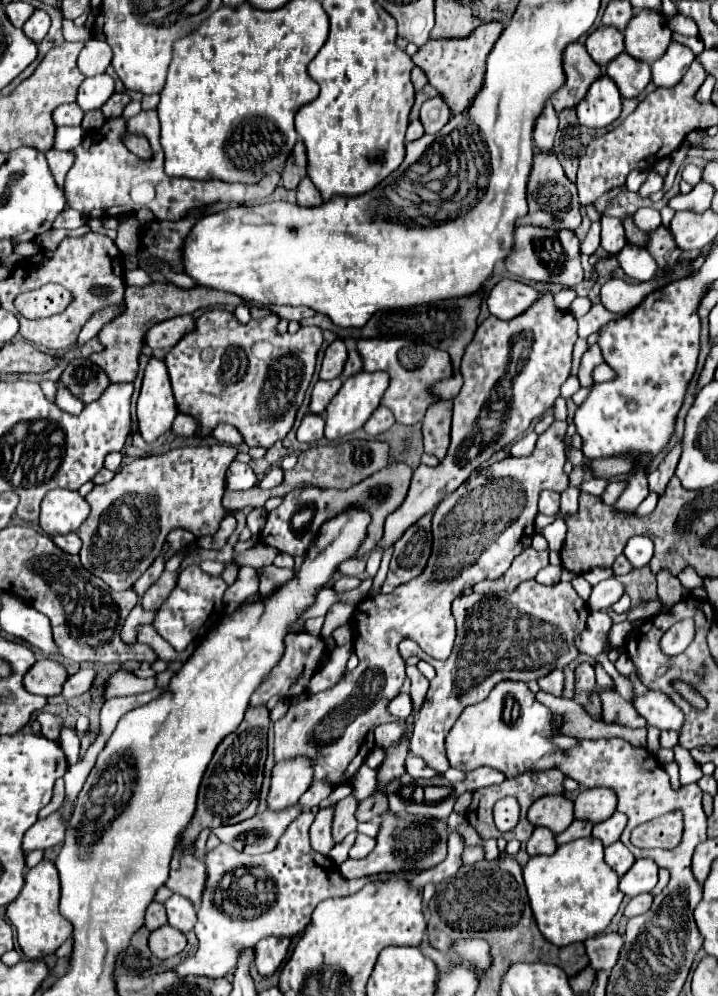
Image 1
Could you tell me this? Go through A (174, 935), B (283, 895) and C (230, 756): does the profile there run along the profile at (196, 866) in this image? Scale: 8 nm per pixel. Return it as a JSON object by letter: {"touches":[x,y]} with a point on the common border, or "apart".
{"A":"apart","B":{"touches":[204,883]},"C":{"touches":[183,847]}}

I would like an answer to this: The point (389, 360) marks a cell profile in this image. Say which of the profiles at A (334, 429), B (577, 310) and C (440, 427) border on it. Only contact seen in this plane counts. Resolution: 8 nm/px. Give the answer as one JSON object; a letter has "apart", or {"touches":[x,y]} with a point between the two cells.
{"A":{"touches":[386,374]},"B":"apart","C":{"touches":[425,412]}}

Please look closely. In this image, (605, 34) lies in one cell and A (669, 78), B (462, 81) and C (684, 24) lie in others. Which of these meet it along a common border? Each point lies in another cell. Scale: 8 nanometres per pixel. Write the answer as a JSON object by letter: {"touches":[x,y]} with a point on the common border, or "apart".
{"A":"apart","B":"apart","C":"apart"}

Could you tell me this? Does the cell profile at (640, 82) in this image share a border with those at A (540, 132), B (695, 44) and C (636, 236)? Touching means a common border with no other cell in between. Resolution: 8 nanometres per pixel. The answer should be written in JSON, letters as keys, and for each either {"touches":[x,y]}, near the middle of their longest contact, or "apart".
{"A":"apart","B":"apart","C":"apart"}

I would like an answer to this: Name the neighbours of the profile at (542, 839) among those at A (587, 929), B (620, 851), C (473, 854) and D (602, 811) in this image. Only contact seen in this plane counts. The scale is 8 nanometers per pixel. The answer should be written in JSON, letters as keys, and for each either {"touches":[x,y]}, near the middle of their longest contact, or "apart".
{"A":{"touches":[546,854]},"B":"apart","C":"apart","D":"apart"}

